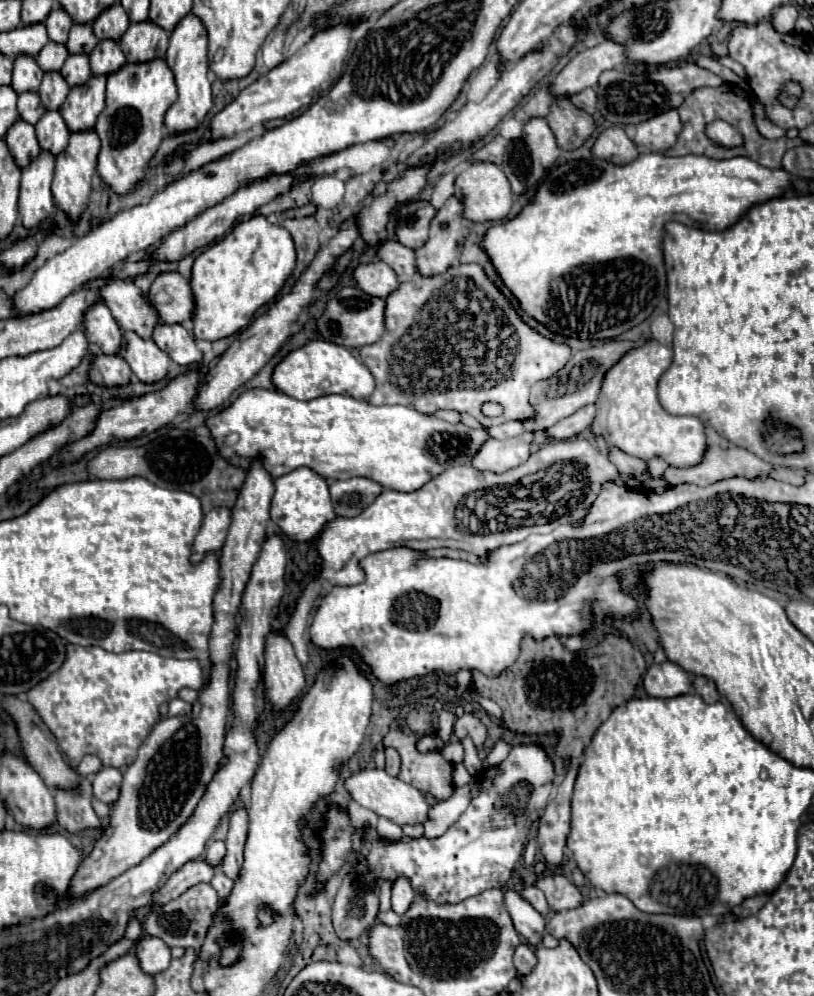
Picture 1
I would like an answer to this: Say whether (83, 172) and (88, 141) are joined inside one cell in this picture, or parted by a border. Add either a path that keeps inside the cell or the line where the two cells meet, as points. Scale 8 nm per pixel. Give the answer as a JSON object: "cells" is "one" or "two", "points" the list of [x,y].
{"cells":"one","points":[[79,157]]}

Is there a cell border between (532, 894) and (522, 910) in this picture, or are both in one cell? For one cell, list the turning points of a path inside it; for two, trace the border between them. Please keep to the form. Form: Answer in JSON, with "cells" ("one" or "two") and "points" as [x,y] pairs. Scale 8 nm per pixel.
{"cells":"two","points":[[521,892],[523,897],[547,919]]}

